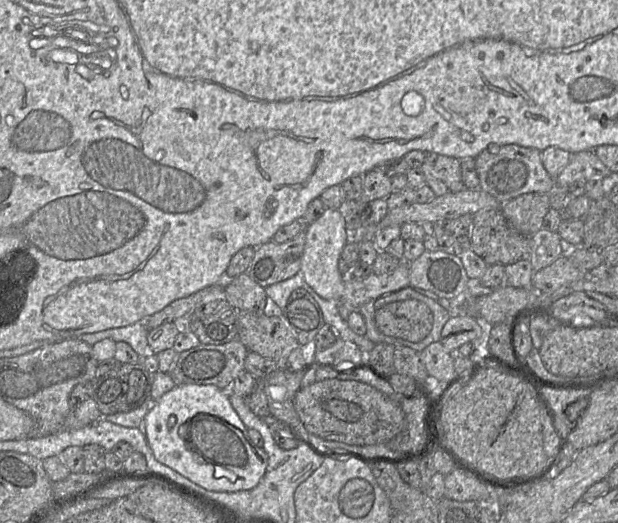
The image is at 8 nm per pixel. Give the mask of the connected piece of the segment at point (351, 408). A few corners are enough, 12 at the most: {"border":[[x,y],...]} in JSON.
{"border":[[358,381],[300,388],[309,433],[356,446],[402,430],[399,403]]}

